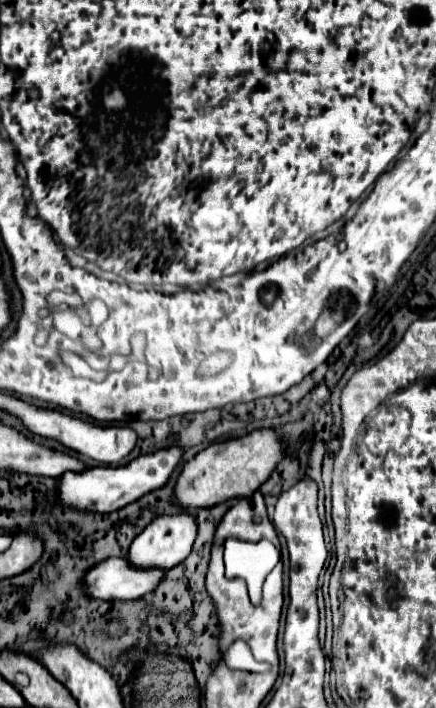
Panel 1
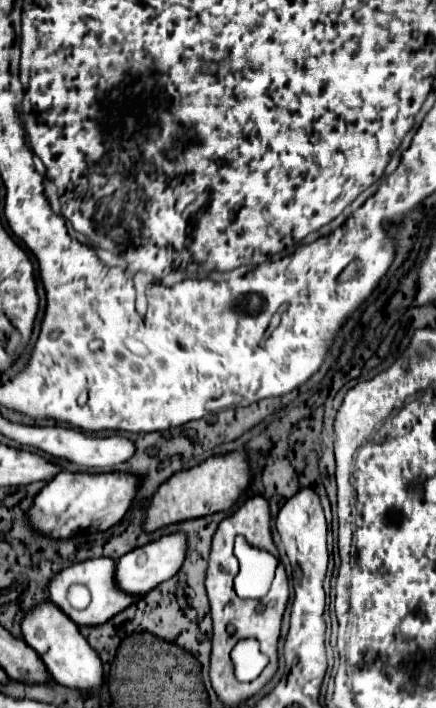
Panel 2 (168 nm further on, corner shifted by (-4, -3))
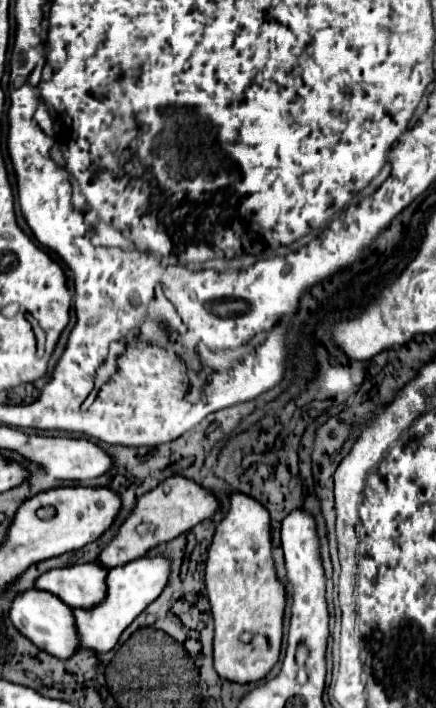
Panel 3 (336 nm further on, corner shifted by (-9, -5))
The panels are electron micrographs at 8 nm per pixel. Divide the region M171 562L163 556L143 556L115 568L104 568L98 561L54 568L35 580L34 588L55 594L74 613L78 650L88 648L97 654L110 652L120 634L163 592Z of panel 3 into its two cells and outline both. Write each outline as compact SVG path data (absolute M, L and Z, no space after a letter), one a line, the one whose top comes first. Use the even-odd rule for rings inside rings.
M143 556L124 565L115 566L106 575L106 598L87 609L74 608L74 621L78 634L78 650L88 648L97 654L110 652L116 646L120 634L137 619L150 603L155 602L163 592L170 574L171 562L163 556Z
M98 561L54 568L35 580L34 588L55 594L70 609L100 604L107 594L107 568Z

